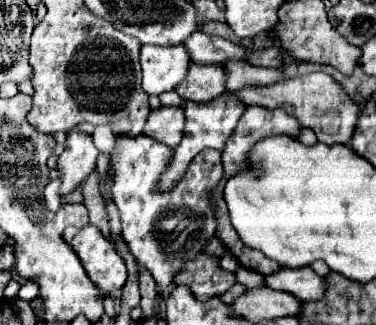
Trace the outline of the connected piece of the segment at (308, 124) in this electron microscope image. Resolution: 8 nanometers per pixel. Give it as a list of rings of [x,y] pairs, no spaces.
[[[314,72],[314,74],[306,74],[306,76],[296,76],[296,78],[284,78],[280,82],[256,86],[256,88],[246,86],[246,88],[234,92],[234,96],[244,106],[264,106],[268,110],[282,108],[286,114],[296,116],[300,126],[314,130],[314,134],[318,136],[318,142],[322,142],[326,146],[334,146],[334,144],[348,146],[350,144],[354,126],[356,126],[356,118],[358,118],[358,110],[360,110],[360,106],[356,102],[352,102],[342,92],[342,88],[324,72]]]

